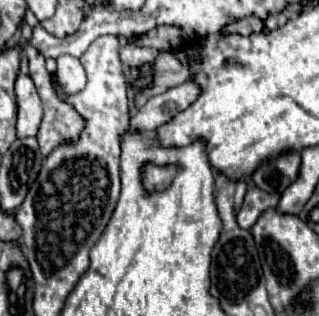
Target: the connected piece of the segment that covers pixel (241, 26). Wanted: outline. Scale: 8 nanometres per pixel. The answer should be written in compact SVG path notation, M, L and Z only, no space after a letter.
M245 17L241 21L235 21L235 23L227 25L225 31L229 31L229 33L241 33L241 35L259 33L259 31L263 31L263 21L257 19L257 17Z

